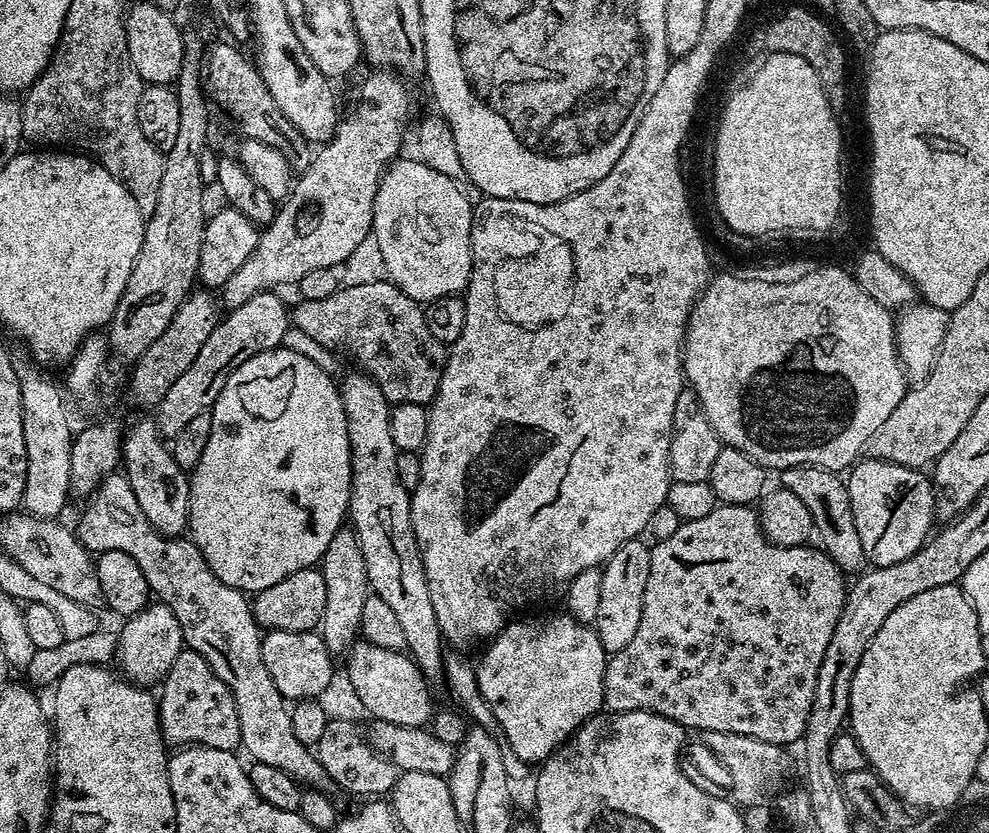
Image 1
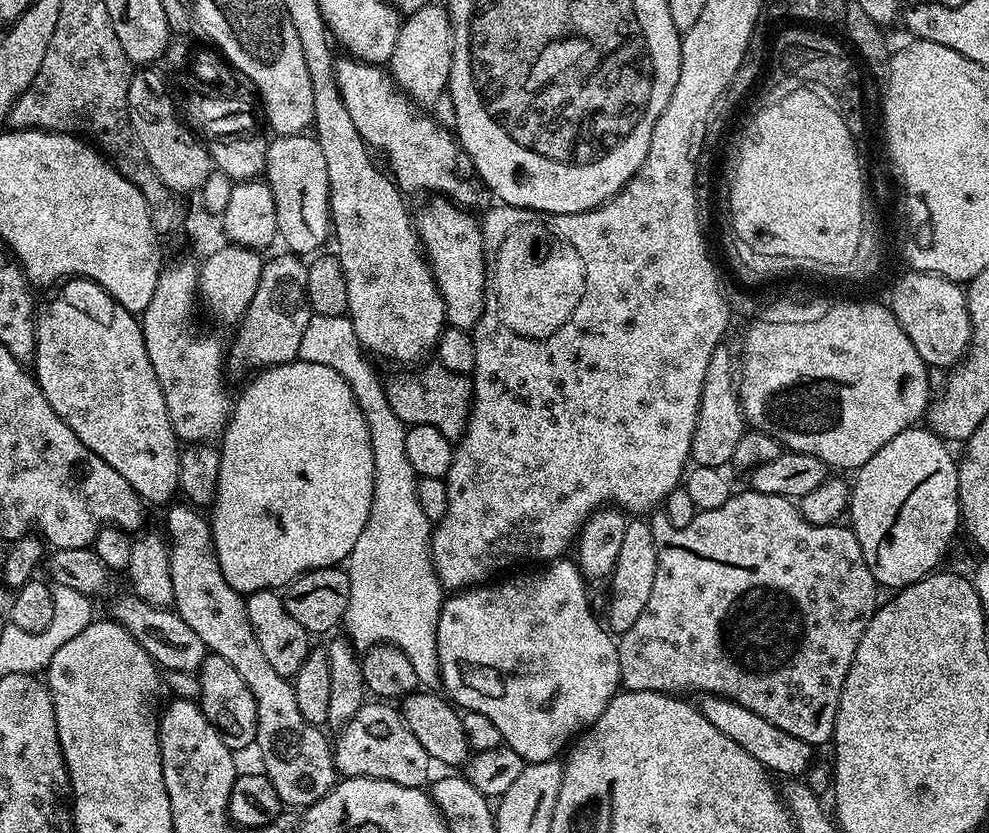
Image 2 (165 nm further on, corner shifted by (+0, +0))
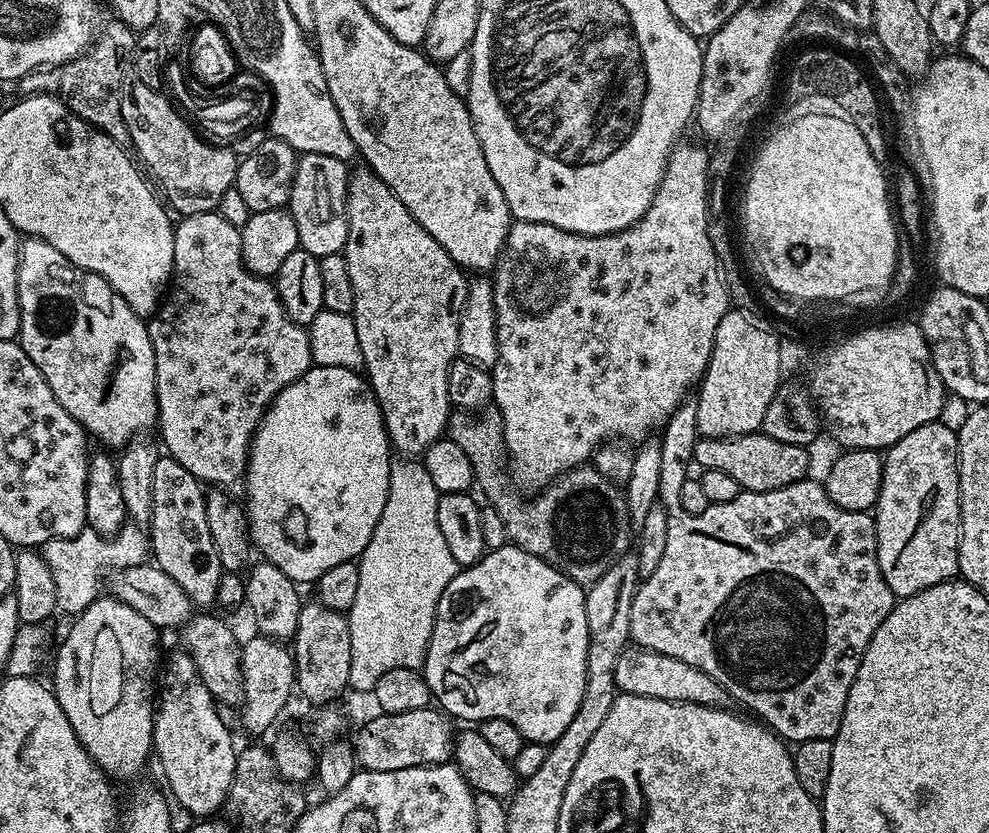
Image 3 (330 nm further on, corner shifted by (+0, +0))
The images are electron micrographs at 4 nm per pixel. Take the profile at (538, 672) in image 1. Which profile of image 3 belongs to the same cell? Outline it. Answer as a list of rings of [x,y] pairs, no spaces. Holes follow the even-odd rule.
[[[504,542],[501,548],[496,548],[493,552],[492,549],[485,551],[476,564],[461,567],[450,582],[450,586],[446,586],[446,590],[448,594],[480,594],[480,618],[482,620],[490,620],[490,638],[482,638],[480,640],[480,648],[474,652],[474,656],[472,656],[472,652],[468,652],[470,656],[468,656],[468,660],[460,662],[460,668],[456,670],[458,674],[454,674],[452,678],[450,676],[448,678],[438,676],[438,688],[432,692],[435,703],[449,717],[457,716],[460,720],[503,722],[517,728],[524,735],[525,741],[551,746],[560,737],[562,730],[566,730],[566,726],[570,726],[571,720],[574,719],[574,714],[578,714],[578,705],[582,703],[582,694],[586,690],[588,627],[586,626],[586,602],[584,601],[585,589],[578,582],[571,580],[566,574],[562,574],[562,570],[550,566],[550,562],[546,562],[526,550],[522,550],[517,544]]]

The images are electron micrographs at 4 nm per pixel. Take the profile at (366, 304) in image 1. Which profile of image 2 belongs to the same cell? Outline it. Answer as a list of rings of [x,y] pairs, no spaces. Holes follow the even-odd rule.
[[[428,362],[419,370],[409,372],[412,372],[409,376],[396,376],[392,381],[384,384],[384,393],[390,402],[390,410],[394,410],[394,414],[398,414],[398,418],[405,426],[413,424],[434,426],[438,430],[442,430],[442,434],[446,434],[448,440],[459,441],[460,437],[464,435],[468,425],[468,416],[472,412],[471,379],[468,376],[459,376],[456,372],[446,370],[439,362]]]

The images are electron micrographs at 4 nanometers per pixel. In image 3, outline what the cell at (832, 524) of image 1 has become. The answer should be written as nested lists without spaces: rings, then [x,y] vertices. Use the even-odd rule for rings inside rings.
[[[753,430],[750,432],[740,432],[739,434],[708,434],[703,438],[697,439],[692,446],[692,460],[695,463],[700,463],[701,469],[709,468],[710,470],[723,470],[726,474],[730,474],[730,478],[734,478],[734,482],[738,482],[740,489],[746,492],[765,492],[766,490],[782,490],[782,486],[790,486],[794,482],[805,479],[809,475],[808,472],[808,452],[809,449],[805,446],[794,446],[790,442],[778,442],[778,438],[770,438],[763,430]]]

